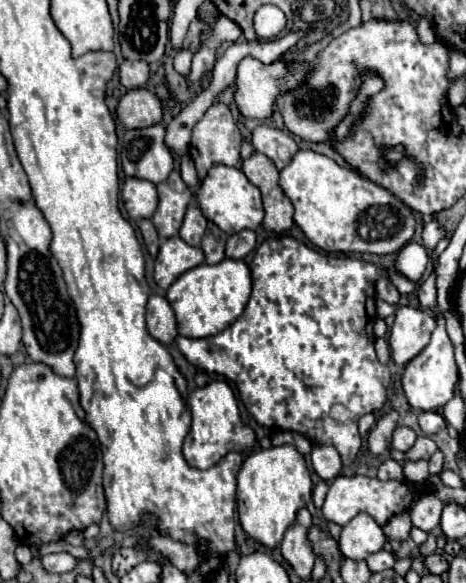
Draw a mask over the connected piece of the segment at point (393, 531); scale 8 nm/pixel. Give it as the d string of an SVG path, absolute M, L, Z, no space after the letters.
M407 512L403 514L397 514L393 516L385 526L383 526L383 532L389 540L405 540L409 536L409 530L411 530L411 518Z

